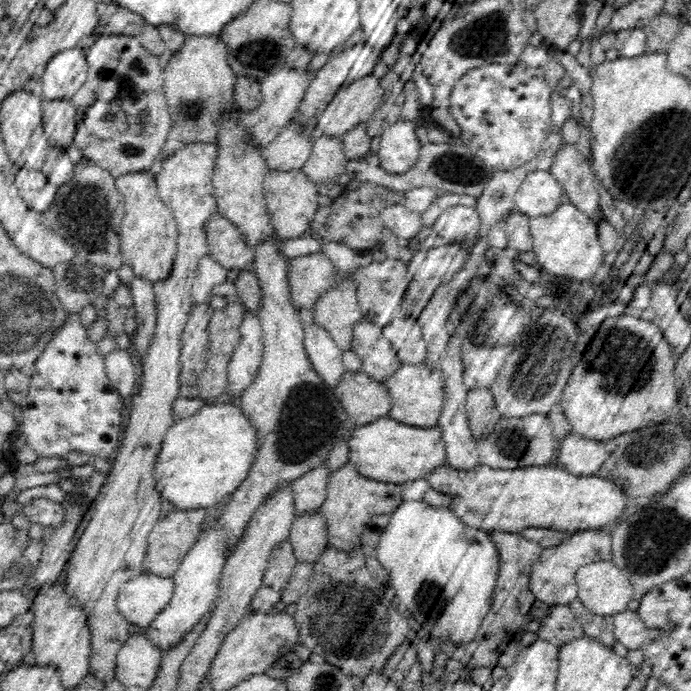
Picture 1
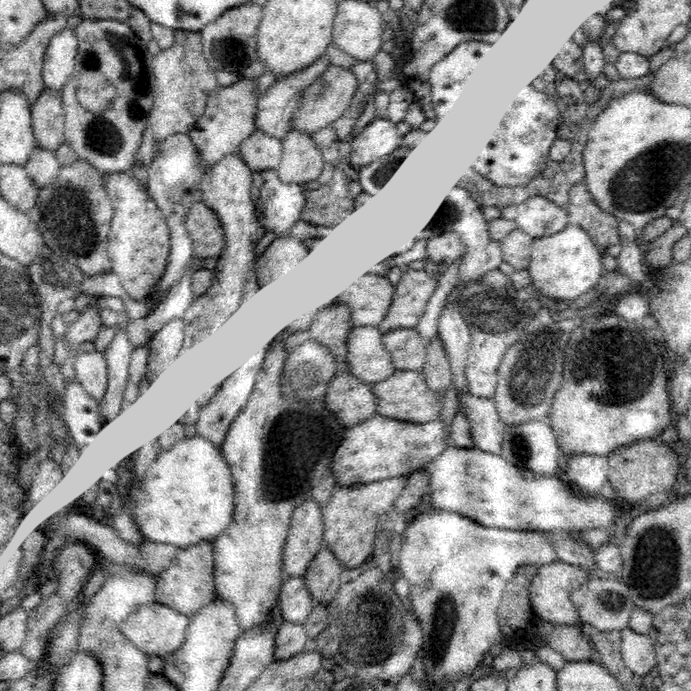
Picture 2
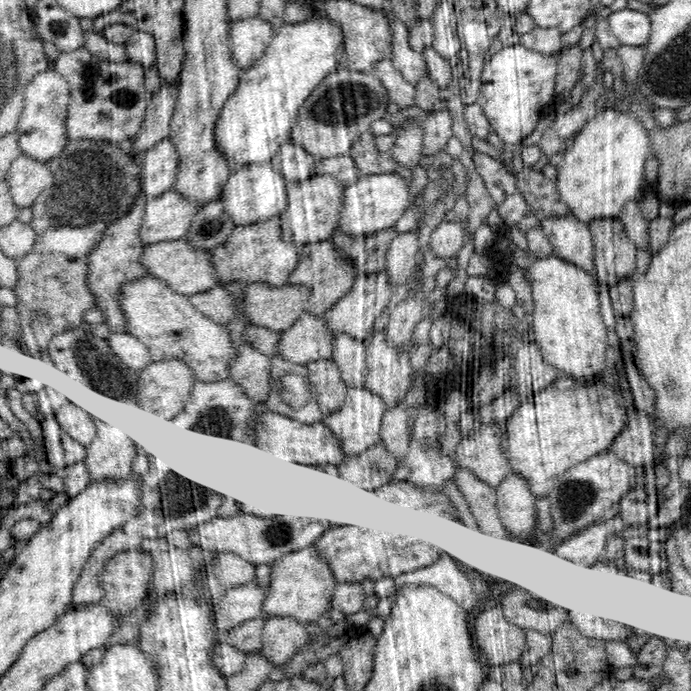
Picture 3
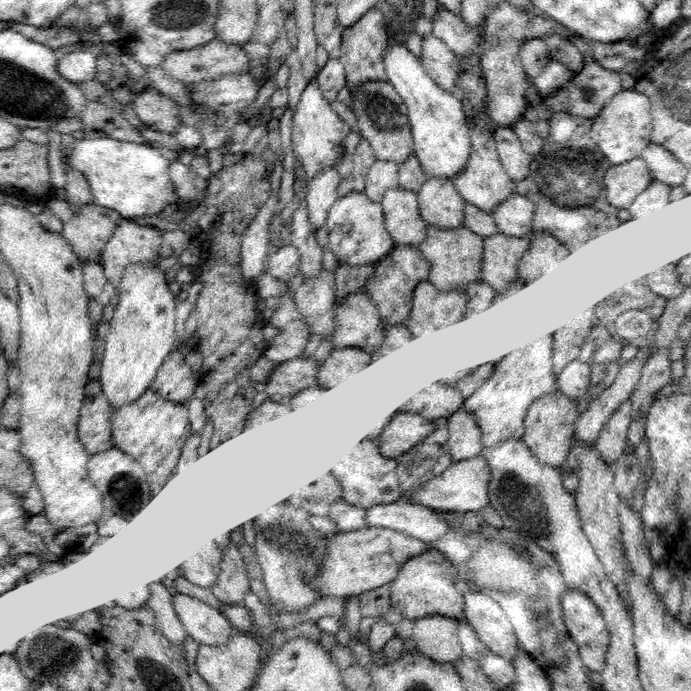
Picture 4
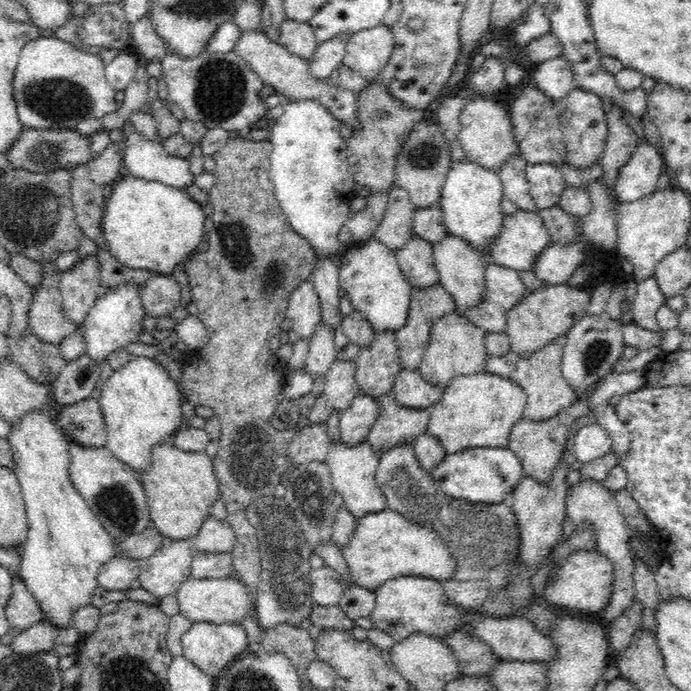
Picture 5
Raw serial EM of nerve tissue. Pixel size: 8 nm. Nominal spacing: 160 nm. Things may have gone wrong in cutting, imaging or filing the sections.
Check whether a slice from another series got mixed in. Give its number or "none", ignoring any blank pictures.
none

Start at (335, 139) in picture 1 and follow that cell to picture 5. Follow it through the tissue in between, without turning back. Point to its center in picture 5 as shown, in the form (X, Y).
(414, 259)

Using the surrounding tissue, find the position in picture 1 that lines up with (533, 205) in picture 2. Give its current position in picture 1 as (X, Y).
(531, 194)

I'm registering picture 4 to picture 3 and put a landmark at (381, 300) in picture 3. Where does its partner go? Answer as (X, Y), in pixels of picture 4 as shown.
(321, 306)

